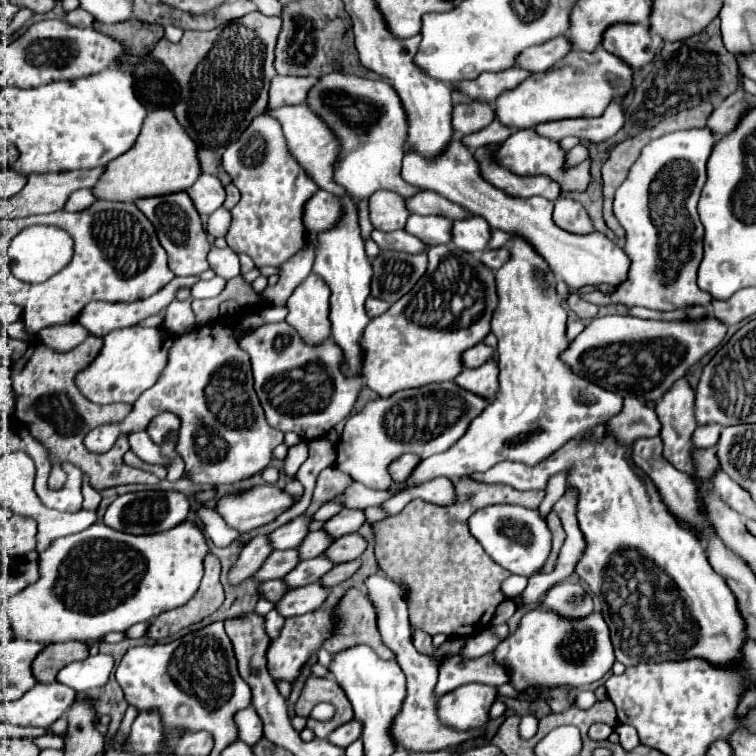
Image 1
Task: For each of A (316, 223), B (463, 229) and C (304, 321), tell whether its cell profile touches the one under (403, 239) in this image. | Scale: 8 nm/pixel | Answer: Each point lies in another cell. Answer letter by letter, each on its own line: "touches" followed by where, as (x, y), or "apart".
A: apart
B: apart
C: apart

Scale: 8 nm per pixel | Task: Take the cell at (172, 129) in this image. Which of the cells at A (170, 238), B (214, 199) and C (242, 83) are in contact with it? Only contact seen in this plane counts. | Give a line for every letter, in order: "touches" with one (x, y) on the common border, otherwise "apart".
A: touches (159, 195)
B: touches (193, 182)
C: touches (188, 136)

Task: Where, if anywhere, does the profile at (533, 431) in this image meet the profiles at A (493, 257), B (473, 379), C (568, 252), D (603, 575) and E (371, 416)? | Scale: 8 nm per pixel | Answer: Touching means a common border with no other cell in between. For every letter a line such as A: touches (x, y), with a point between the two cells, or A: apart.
A: touches (506, 259)
B: touches (497, 378)
C: touches (538, 253)
D: touches (538, 461)
E: touches (461, 436)

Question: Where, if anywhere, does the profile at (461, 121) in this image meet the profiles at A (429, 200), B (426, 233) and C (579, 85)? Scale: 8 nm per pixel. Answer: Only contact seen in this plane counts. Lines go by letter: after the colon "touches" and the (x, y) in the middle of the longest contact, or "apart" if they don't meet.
A: apart
B: apart
C: touches (493, 112)

